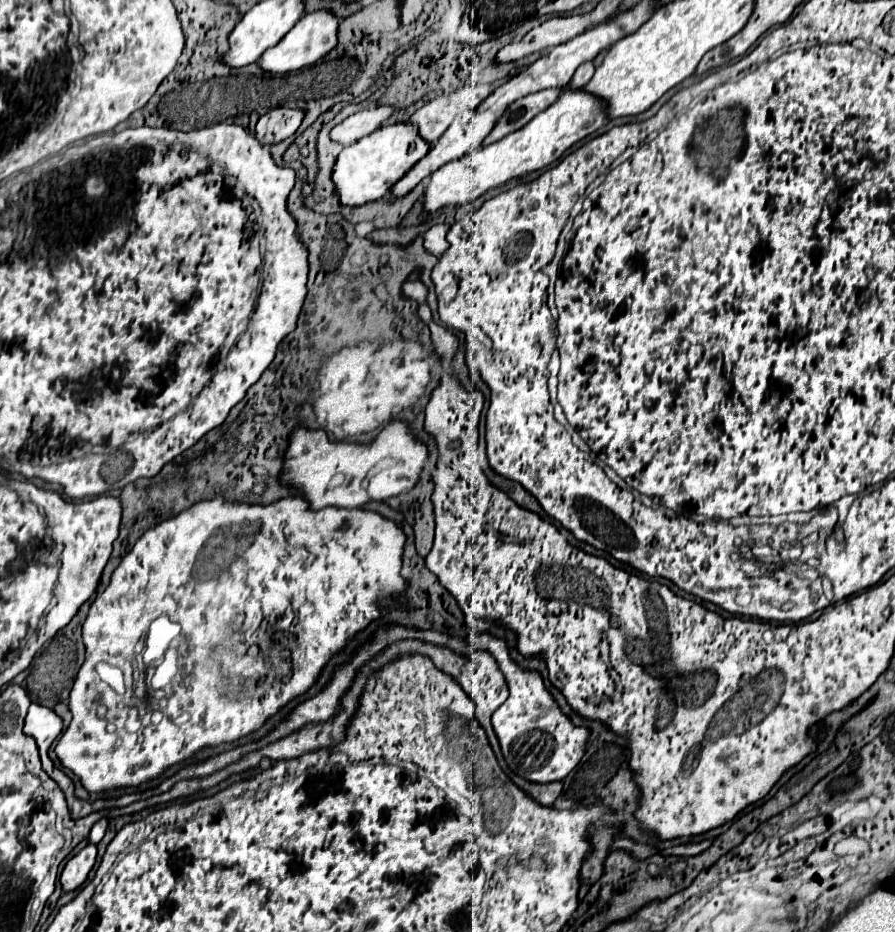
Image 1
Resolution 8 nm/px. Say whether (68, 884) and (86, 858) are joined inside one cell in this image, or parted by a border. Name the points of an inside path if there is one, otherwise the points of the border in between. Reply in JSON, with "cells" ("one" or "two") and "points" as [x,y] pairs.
{"cells":"one","points":[[73,868]]}

